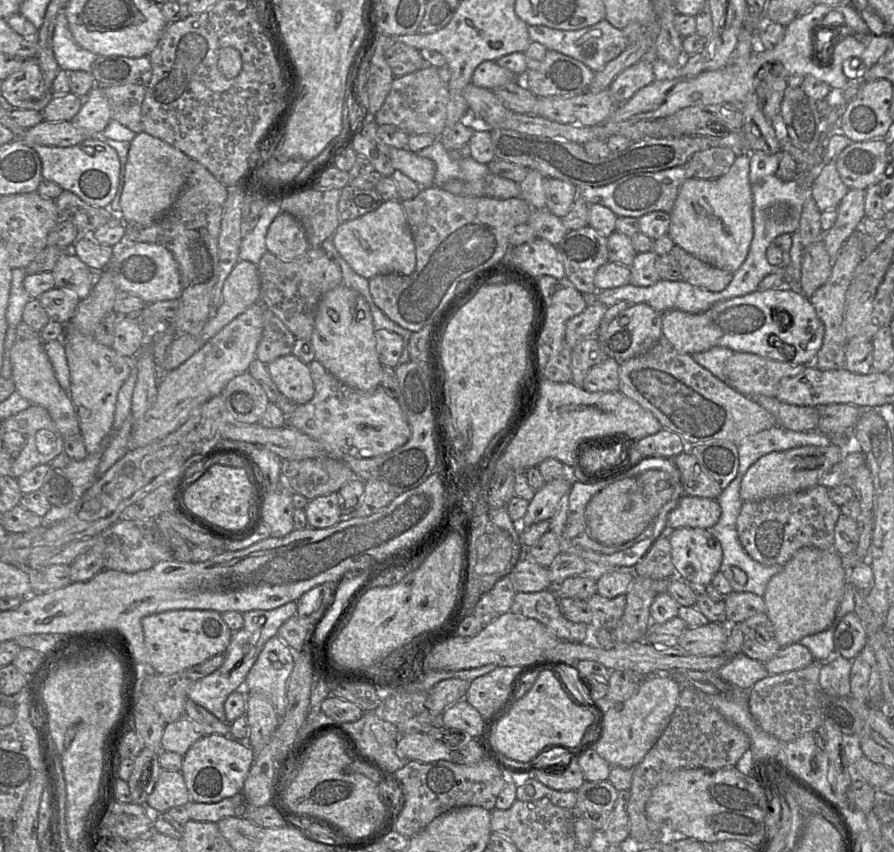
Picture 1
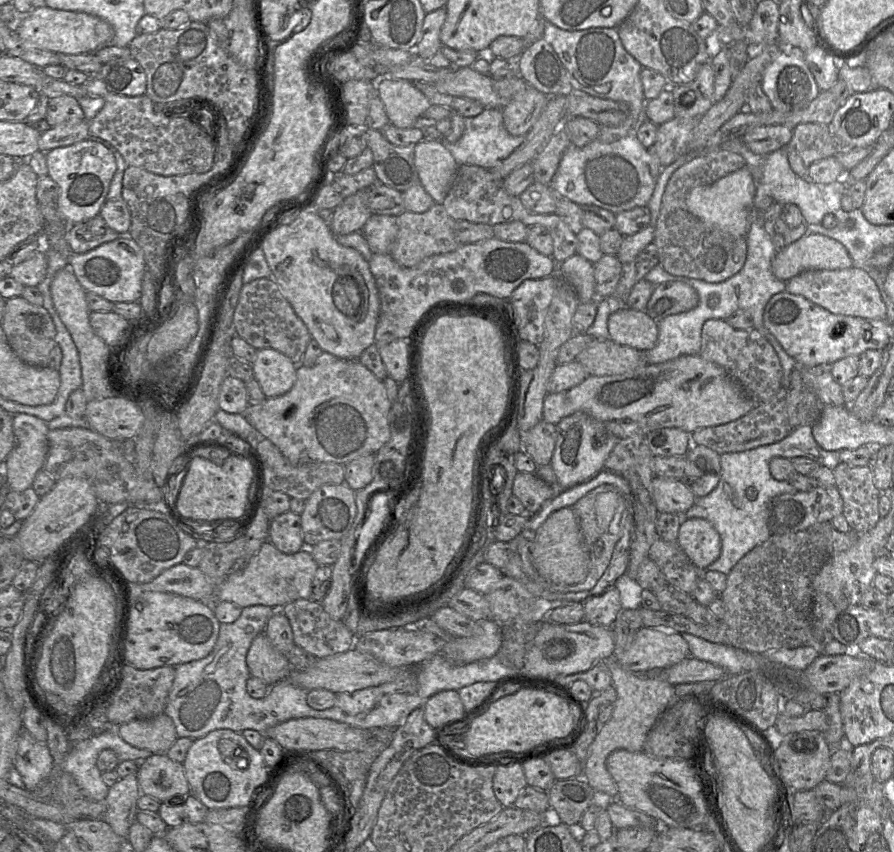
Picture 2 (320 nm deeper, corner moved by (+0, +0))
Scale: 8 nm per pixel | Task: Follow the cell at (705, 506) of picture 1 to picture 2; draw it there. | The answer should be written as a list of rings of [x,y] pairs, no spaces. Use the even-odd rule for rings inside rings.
[[[655,476],[652,491],[659,513],[676,513],[684,515],[695,503],[696,496],[680,480]]]

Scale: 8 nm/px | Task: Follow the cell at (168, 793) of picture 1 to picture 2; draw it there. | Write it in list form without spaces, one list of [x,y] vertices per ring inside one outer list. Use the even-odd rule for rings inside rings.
[[[166,754],[146,758],[139,764],[136,774],[141,793],[160,803],[190,794],[183,764],[171,760]]]

